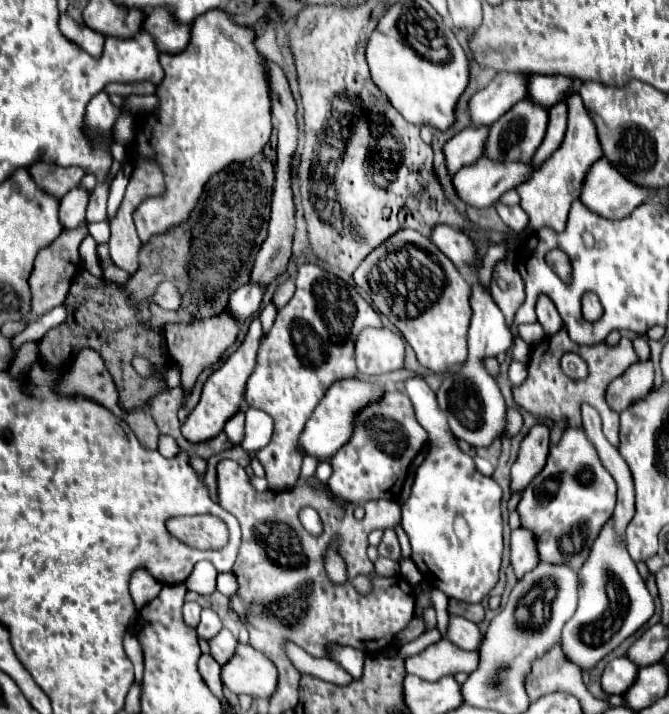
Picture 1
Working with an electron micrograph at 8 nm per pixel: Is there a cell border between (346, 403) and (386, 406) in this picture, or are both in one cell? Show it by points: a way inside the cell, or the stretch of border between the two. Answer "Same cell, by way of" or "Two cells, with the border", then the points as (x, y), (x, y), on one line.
Two cells, with the border (328, 460), (338, 452), (345, 444), (345, 441), (349, 440), (349, 435), (353, 430), (353, 417), (360, 412), (361, 407), (379, 400), (387, 389)

